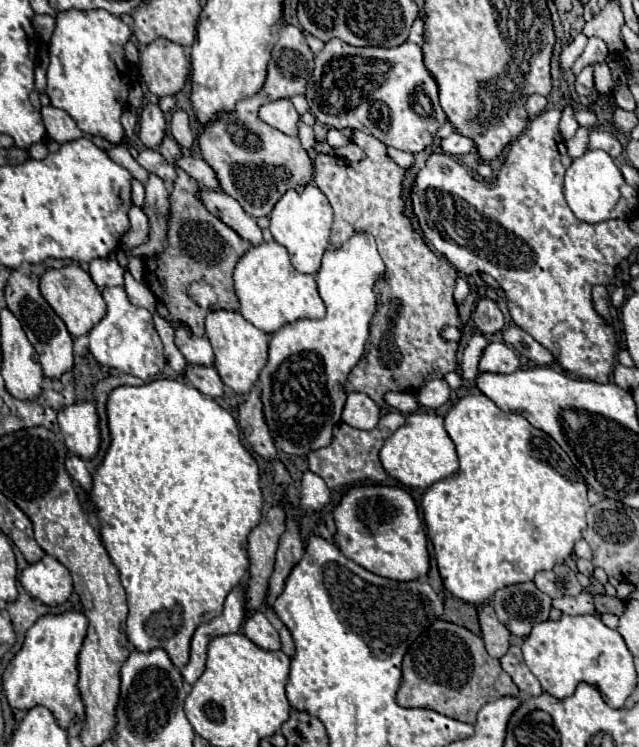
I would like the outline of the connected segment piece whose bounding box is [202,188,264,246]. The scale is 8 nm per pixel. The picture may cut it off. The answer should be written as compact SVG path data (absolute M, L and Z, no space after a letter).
M202 188L202 202L206 204L206 208L218 216L224 224L228 224L232 230L236 230L240 234L242 240L250 242L252 246L260 246L264 242L262 230L256 224L256 220L252 216L248 216L242 206L228 196L222 190L206 190Z

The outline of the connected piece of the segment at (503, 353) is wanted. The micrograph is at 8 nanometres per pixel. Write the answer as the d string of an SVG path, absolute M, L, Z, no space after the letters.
M490 342L480 358L478 372L492 372L492 374L510 374L520 368L520 360L510 346L504 342Z

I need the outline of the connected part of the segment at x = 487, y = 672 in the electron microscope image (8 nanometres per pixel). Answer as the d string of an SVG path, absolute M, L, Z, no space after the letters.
M436 620L434 626L418 638L404 656L398 704L404 708L430 708L448 718L474 724L476 714L484 704L504 696L516 698L518 694L518 686L502 670L500 660L488 656L480 636L454 622Z

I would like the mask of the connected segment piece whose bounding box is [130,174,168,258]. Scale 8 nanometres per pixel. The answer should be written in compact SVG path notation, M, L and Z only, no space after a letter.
M150 174L146 182L146 198L142 206L144 214L148 216L150 222L150 236L148 242L142 246L136 246L130 250L132 256L144 258L144 256L156 256L166 248L166 214L168 214L168 190L164 182Z

